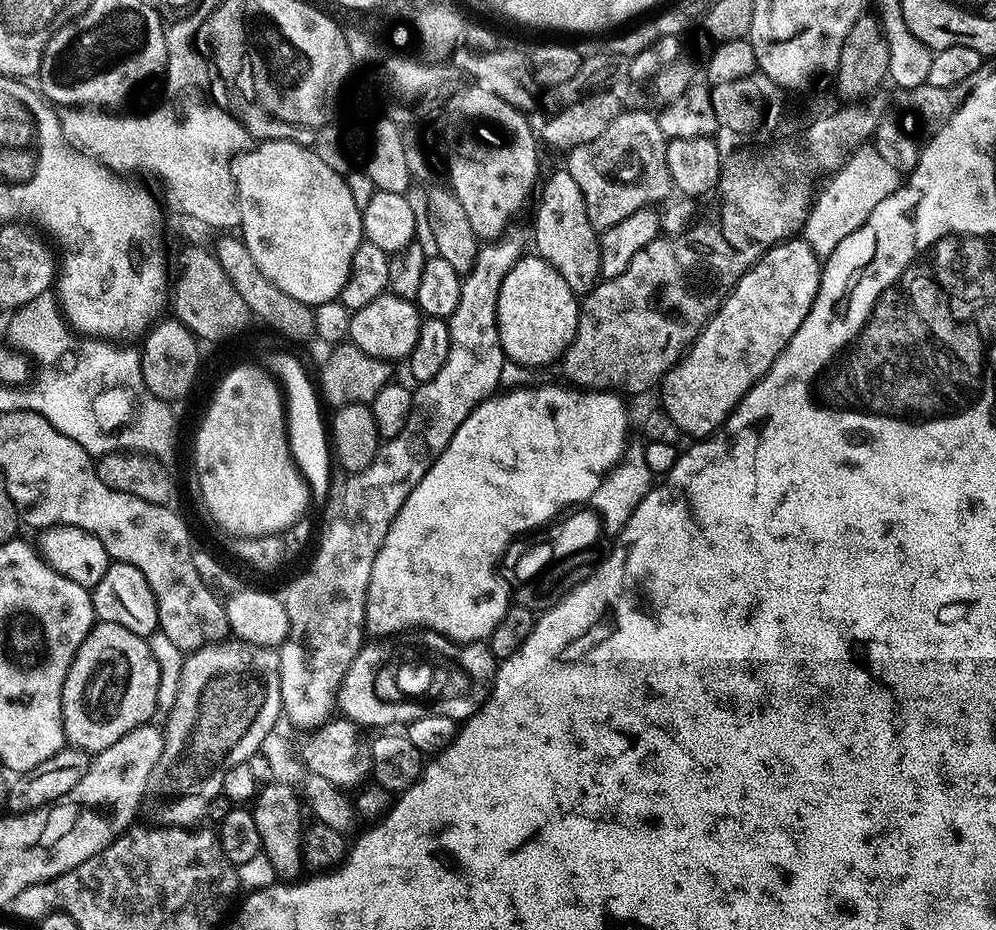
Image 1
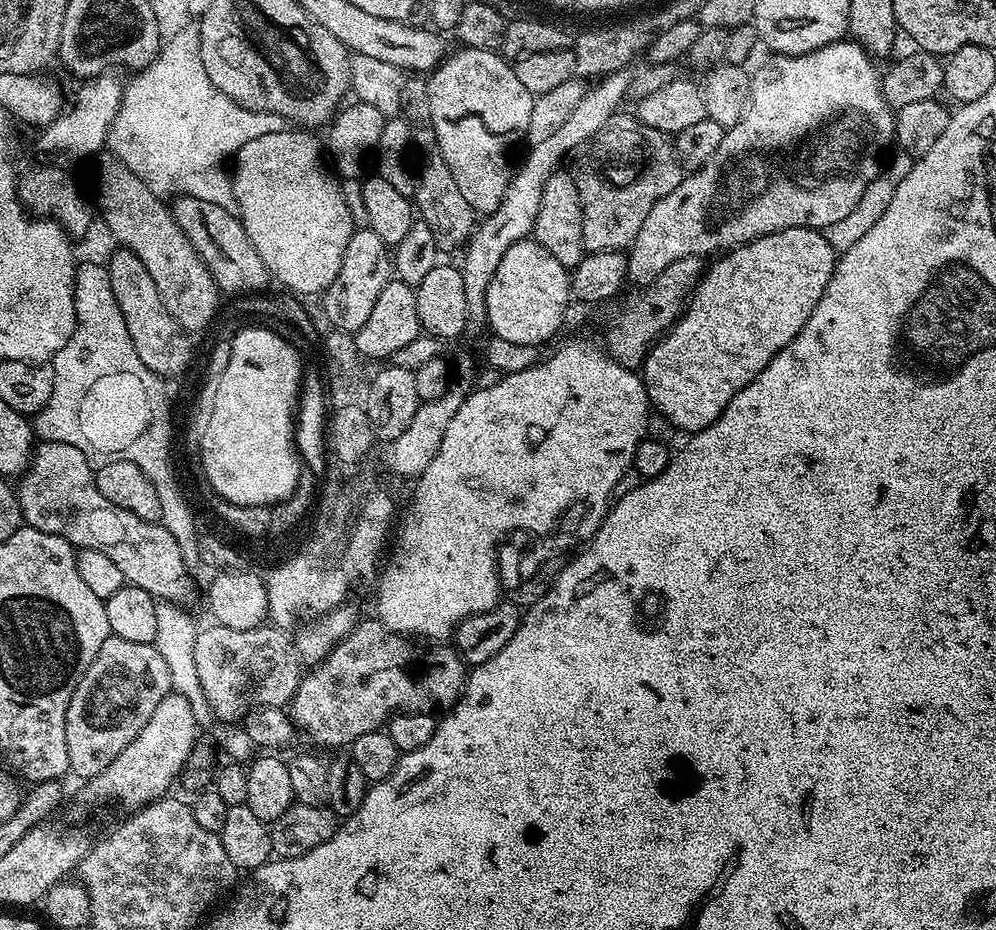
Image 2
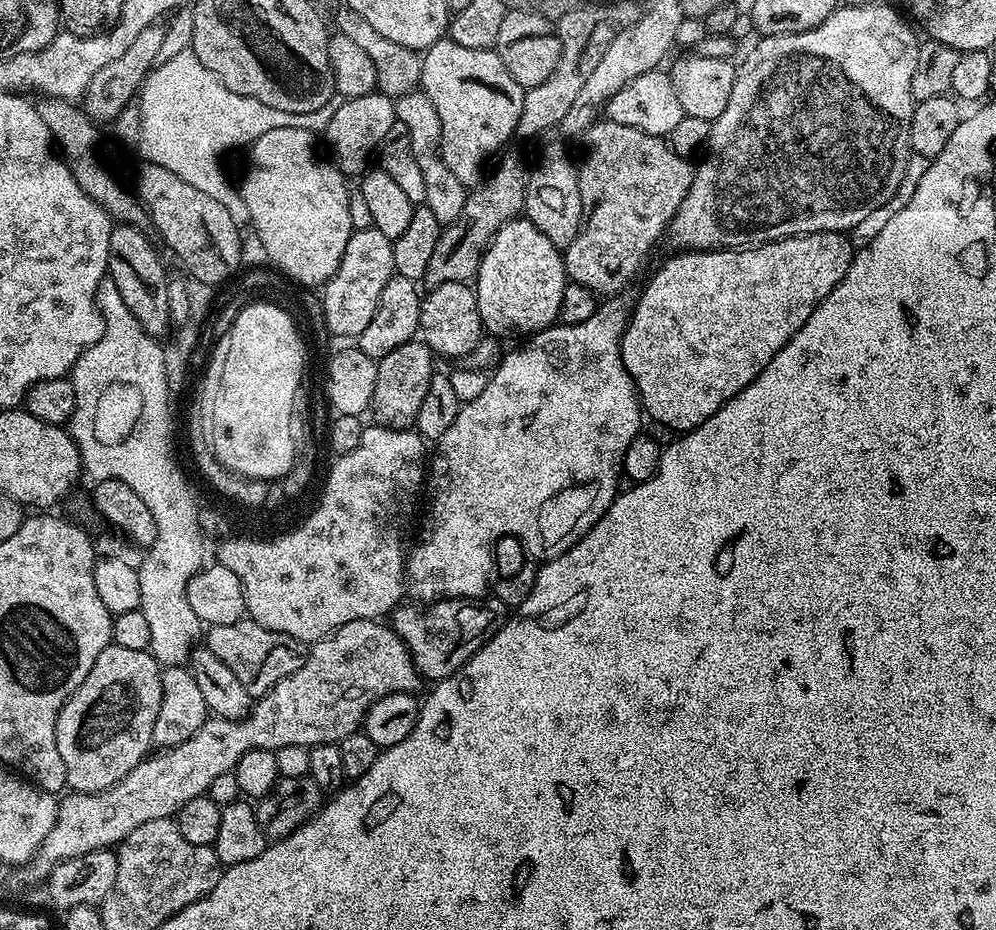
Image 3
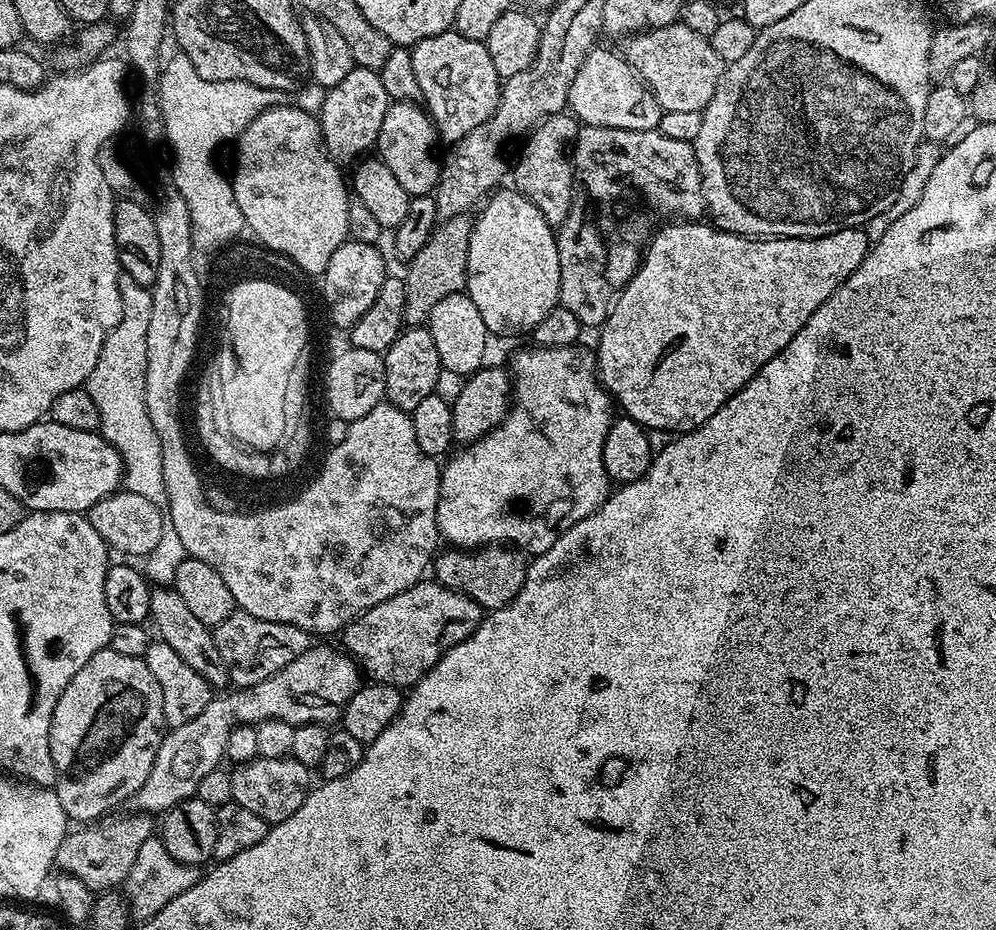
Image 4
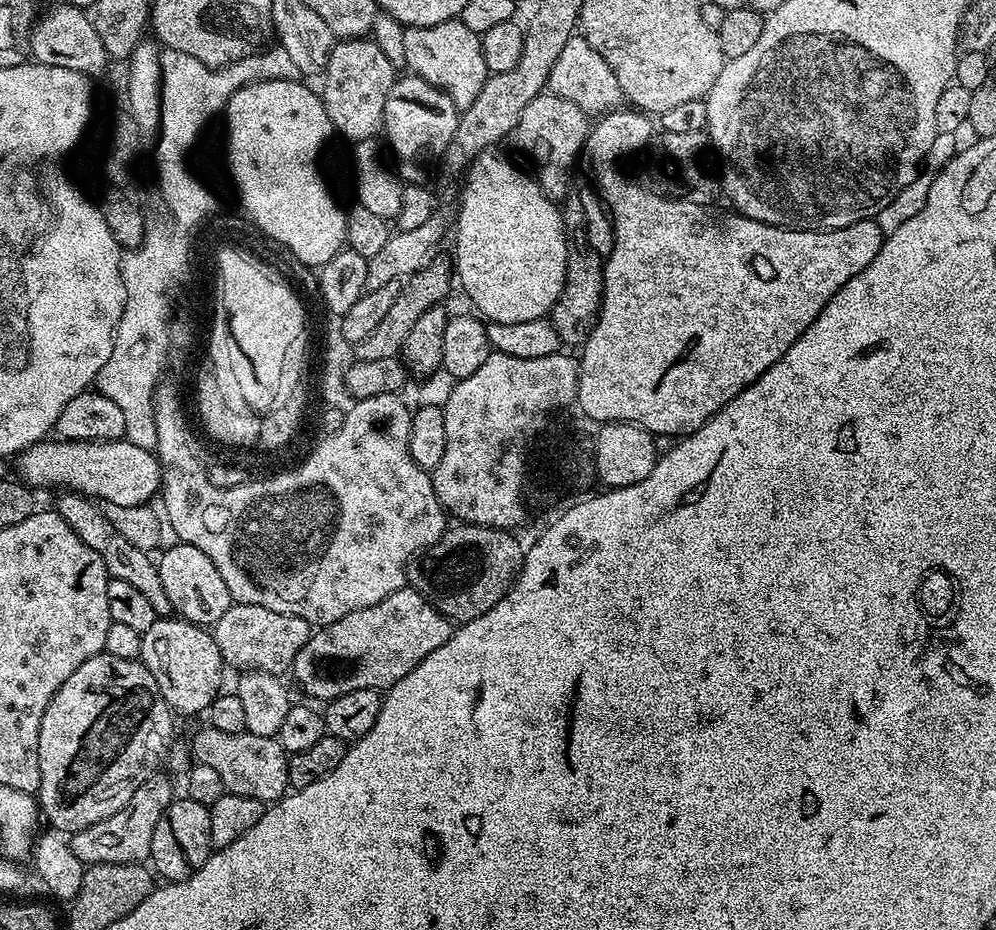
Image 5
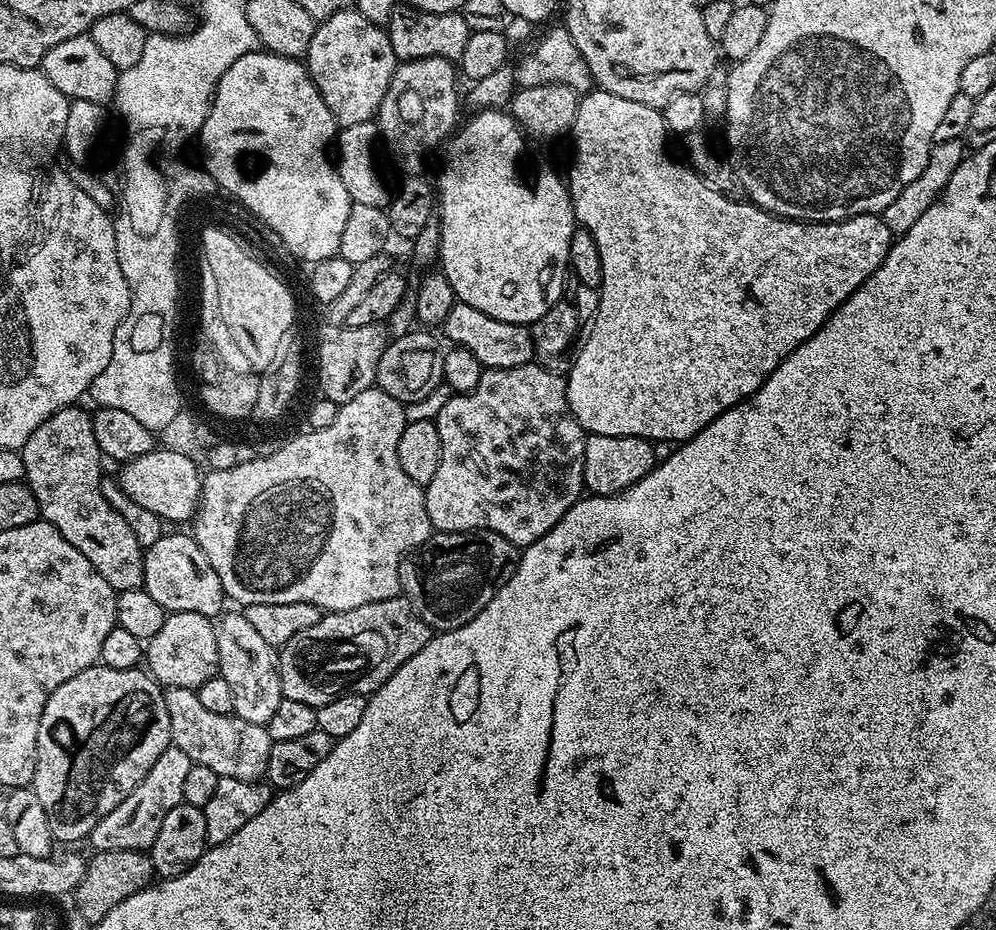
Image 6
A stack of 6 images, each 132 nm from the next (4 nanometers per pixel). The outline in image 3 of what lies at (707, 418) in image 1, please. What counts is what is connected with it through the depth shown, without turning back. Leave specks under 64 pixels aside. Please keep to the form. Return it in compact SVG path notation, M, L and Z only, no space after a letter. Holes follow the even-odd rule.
M812 232L808 236L787 236L785 240L773 240L770 244L757 244L735 250L710 252L684 250L672 255L676 256L670 257L649 278L648 285L640 292L640 297L635 297L632 315L629 316L628 325L622 334L620 353L622 362L636 387L636 394L643 411L647 415L649 412L652 420L662 422L677 433L683 434L691 432L693 428L707 422L725 402L734 398L734 394L738 394L746 386L750 386L750 382L754 382L754 378L758 378L758 374L762 374L762 370L766 370L766 366L772 361L774 354L778 354L778 350L782 350L782 346L786 346L786 342L790 342L794 338L794 334L798 334L798 330L802 330L806 318L810 318L810 314L814 314L818 305L828 297L830 290L834 290L834 286L838 286L838 282L842 282L846 270L850 270L852 265L854 249L851 239L843 232Z

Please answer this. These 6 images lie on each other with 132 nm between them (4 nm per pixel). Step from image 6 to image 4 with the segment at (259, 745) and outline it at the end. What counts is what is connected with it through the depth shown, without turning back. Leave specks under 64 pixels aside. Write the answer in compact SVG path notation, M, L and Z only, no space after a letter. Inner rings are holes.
M259 755L254 760L247 760L244 764L235 765L231 769L232 785L234 786L233 801L238 806L246 806L253 814L258 814L269 826L278 822L286 822L298 806L308 796L310 770L302 766L302 762L293 760L291 755L282 758L266 758Z

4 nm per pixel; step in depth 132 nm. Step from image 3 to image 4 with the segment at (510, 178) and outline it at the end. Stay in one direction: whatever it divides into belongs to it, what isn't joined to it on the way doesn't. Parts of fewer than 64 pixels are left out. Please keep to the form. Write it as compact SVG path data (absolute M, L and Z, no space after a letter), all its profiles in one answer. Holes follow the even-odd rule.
M468 214L443 221L432 233L430 242L426 242L422 250L418 250L414 259L407 261L408 276L403 277L406 286L405 325L427 325L428 315L442 298L465 291L468 282L468 247L473 223L473 217Z

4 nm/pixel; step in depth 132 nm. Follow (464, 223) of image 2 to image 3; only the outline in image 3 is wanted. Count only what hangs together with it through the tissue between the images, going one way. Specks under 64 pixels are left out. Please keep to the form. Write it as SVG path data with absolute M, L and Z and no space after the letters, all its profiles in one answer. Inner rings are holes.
M423 90L407 92L395 97L396 122L406 126L406 134L410 134L410 150L414 150L414 162L418 162L418 170L422 170L422 179L426 185L426 198L423 207L434 213L441 226L454 222L462 212L469 189L458 178L454 178L444 160L440 156L440 135L442 134L442 121L438 119L438 110L434 110L434 102Z

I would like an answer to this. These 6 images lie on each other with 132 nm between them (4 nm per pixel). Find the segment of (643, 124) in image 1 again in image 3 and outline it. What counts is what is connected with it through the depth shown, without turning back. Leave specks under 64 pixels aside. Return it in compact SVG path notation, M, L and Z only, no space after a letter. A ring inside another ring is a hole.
M607 118L591 124L583 135L579 137L578 143L584 147L584 153L581 154L580 160L578 156L578 163L576 164L578 190L582 194L582 222L578 230L578 238L574 238L574 242L570 242L570 246L563 249L564 275L571 283L581 284L582 286L586 286L586 290L595 292L597 297L607 298L618 296L625 291L624 287L635 278L636 271L643 266L644 259L652 252L652 247L659 240L662 240L662 237L667 233L668 223L672 221L674 214L678 210L678 206L682 206L682 198L686 198L686 194L690 190L694 168L685 157L674 154L671 143L665 137L646 134L641 128L633 128L631 124L619 124Z

